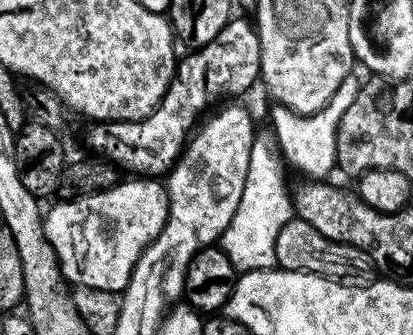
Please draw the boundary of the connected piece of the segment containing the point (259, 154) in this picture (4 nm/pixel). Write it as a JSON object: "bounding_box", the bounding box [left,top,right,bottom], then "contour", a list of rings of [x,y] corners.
{"bounding_box":[221,139,294,273],"contour":[[[254,139],[250,150],[246,182],[240,202],[221,237],[225,256],[231,268],[238,273],[253,270],[272,269],[276,263],[275,246],[277,236],[284,224],[294,217],[293,198],[287,192],[285,178],[281,170],[280,155],[265,148],[261,139]]]}

